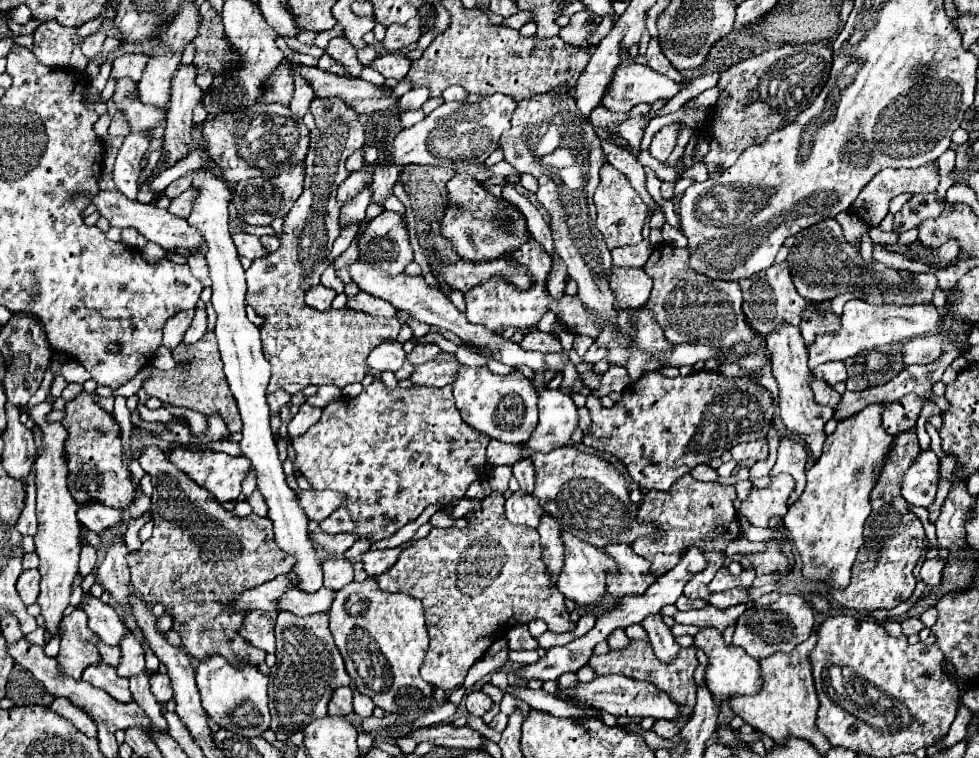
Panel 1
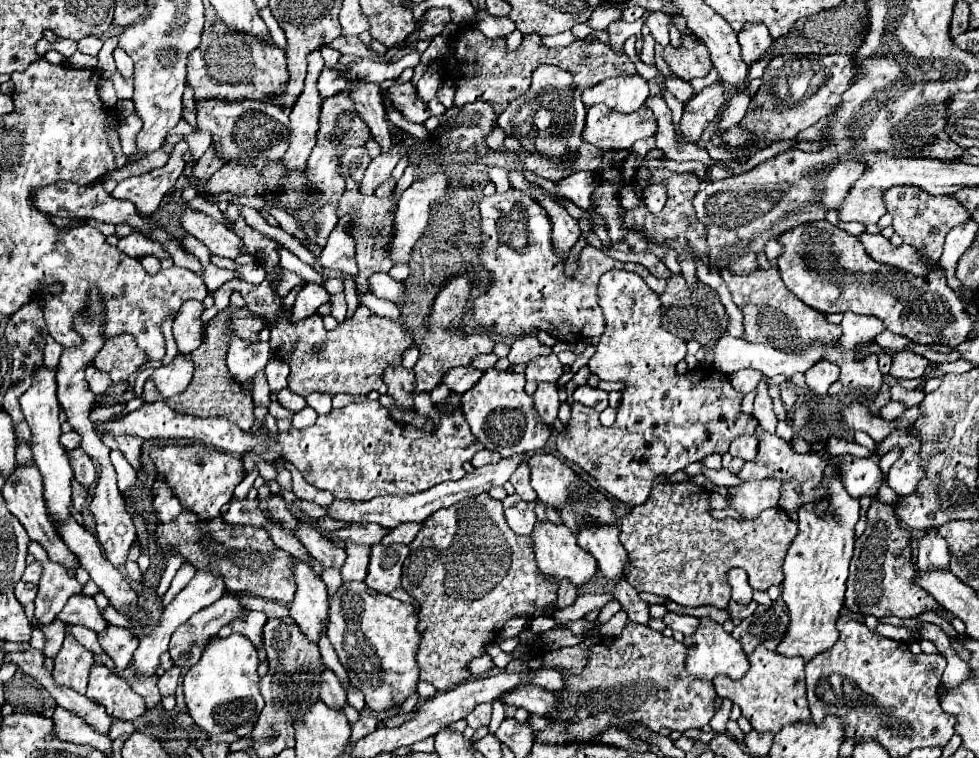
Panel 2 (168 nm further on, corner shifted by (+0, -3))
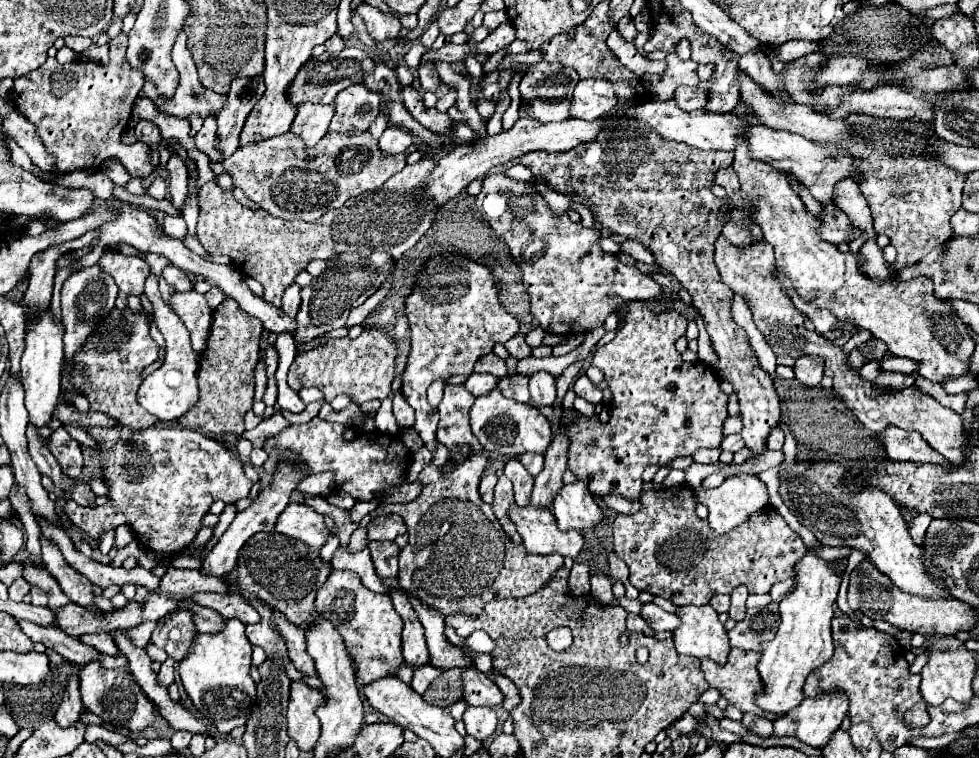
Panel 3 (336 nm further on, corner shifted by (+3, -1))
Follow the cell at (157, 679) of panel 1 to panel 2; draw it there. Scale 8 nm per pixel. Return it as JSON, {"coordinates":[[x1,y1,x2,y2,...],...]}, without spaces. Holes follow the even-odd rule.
{"coordinates":[[173,666,171,670,167,670,167,672,159,678,157,688,159,688,161,696,175,694,175,688,177,688,177,682,179,682,179,674,181,674,181,668,179,668,179,666]]}

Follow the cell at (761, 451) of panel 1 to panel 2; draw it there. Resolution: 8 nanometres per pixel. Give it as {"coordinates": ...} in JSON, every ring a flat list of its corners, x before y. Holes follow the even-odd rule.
{"coordinates":[[743,434,743,438,735,438,729,446,731,456,739,456,743,460,751,460,757,454,757,438,755,434]]}

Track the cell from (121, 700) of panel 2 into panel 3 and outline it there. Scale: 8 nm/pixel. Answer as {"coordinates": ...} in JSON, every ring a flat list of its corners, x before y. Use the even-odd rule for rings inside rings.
{"coordinates":[[90,662,80,670,80,690,84,708,88,712,102,716,108,724,138,732,148,728,154,720,154,704,146,698,146,694,136,684,132,674,126,674,124,670,106,670,100,662]]}

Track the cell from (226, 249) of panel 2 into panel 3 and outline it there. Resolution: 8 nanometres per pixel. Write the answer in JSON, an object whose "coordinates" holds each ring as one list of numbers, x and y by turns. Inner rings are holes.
{"coordinates":[[170,158,168,160,168,172,170,172,170,202,176,210,184,208,184,202,188,200,188,170,182,158]]}

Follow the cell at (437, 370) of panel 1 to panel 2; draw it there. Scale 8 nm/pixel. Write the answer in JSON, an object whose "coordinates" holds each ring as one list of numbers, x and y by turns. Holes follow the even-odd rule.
{"coordinates":[[457,366,443,376,443,384,447,384,457,394,465,394,471,388,471,384,475,384,481,378,481,374,483,372,475,370,473,366]]}

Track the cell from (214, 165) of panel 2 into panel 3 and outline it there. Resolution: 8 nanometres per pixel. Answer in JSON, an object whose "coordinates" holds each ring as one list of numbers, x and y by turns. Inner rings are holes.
{"coordinates":[[238,78,230,84,230,92,228,92,230,100,220,110,220,116,216,116,216,122,218,122,216,138,218,138,218,152,222,154,222,158,228,158,238,150,240,146,238,136,242,132,244,120,262,94,264,94,262,78,256,78,256,80]]}

